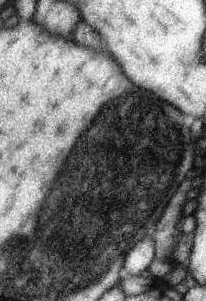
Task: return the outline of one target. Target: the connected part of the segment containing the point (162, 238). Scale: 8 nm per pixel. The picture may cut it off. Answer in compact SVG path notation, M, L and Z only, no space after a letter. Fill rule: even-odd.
M176 192L167 202L158 218L151 236L154 242L154 256L167 259L176 238L182 235L175 228L182 216L182 204L187 201L185 194Z

